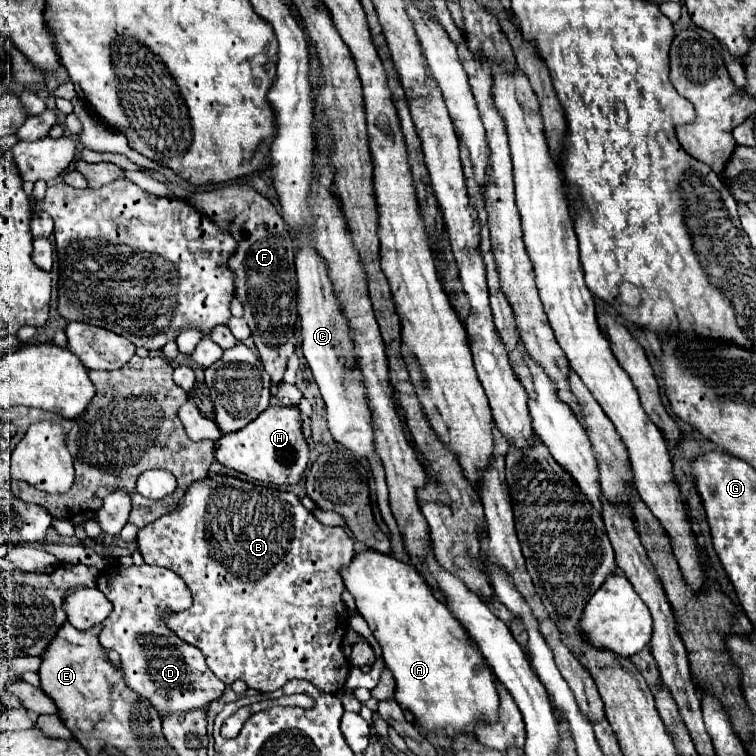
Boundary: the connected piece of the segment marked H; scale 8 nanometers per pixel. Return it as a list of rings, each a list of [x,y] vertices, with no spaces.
[[[268,407],[242,431],[222,435],[216,441],[216,461],[254,481],[272,485],[296,485],[308,465],[308,443],[302,435],[298,407]]]

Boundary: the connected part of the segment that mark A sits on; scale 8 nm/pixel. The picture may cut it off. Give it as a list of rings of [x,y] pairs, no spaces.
[[[364,549],[352,557],[352,563],[344,567],[342,581],[356,601],[358,613],[370,625],[376,641],[382,647],[384,663],[396,679],[396,701],[402,709],[414,713],[416,721],[426,731],[444,733],[464,733],[476,727],[478,715],[482,715],[484,725],[492,725],[498,719],[498,693],[492,679],[492,671],[486,665],[480,649],[468,637],[458,619],[448,611],[444,603],[436,599],[422,575],[414,565],[402,563],[392,555],[380,551]]]

